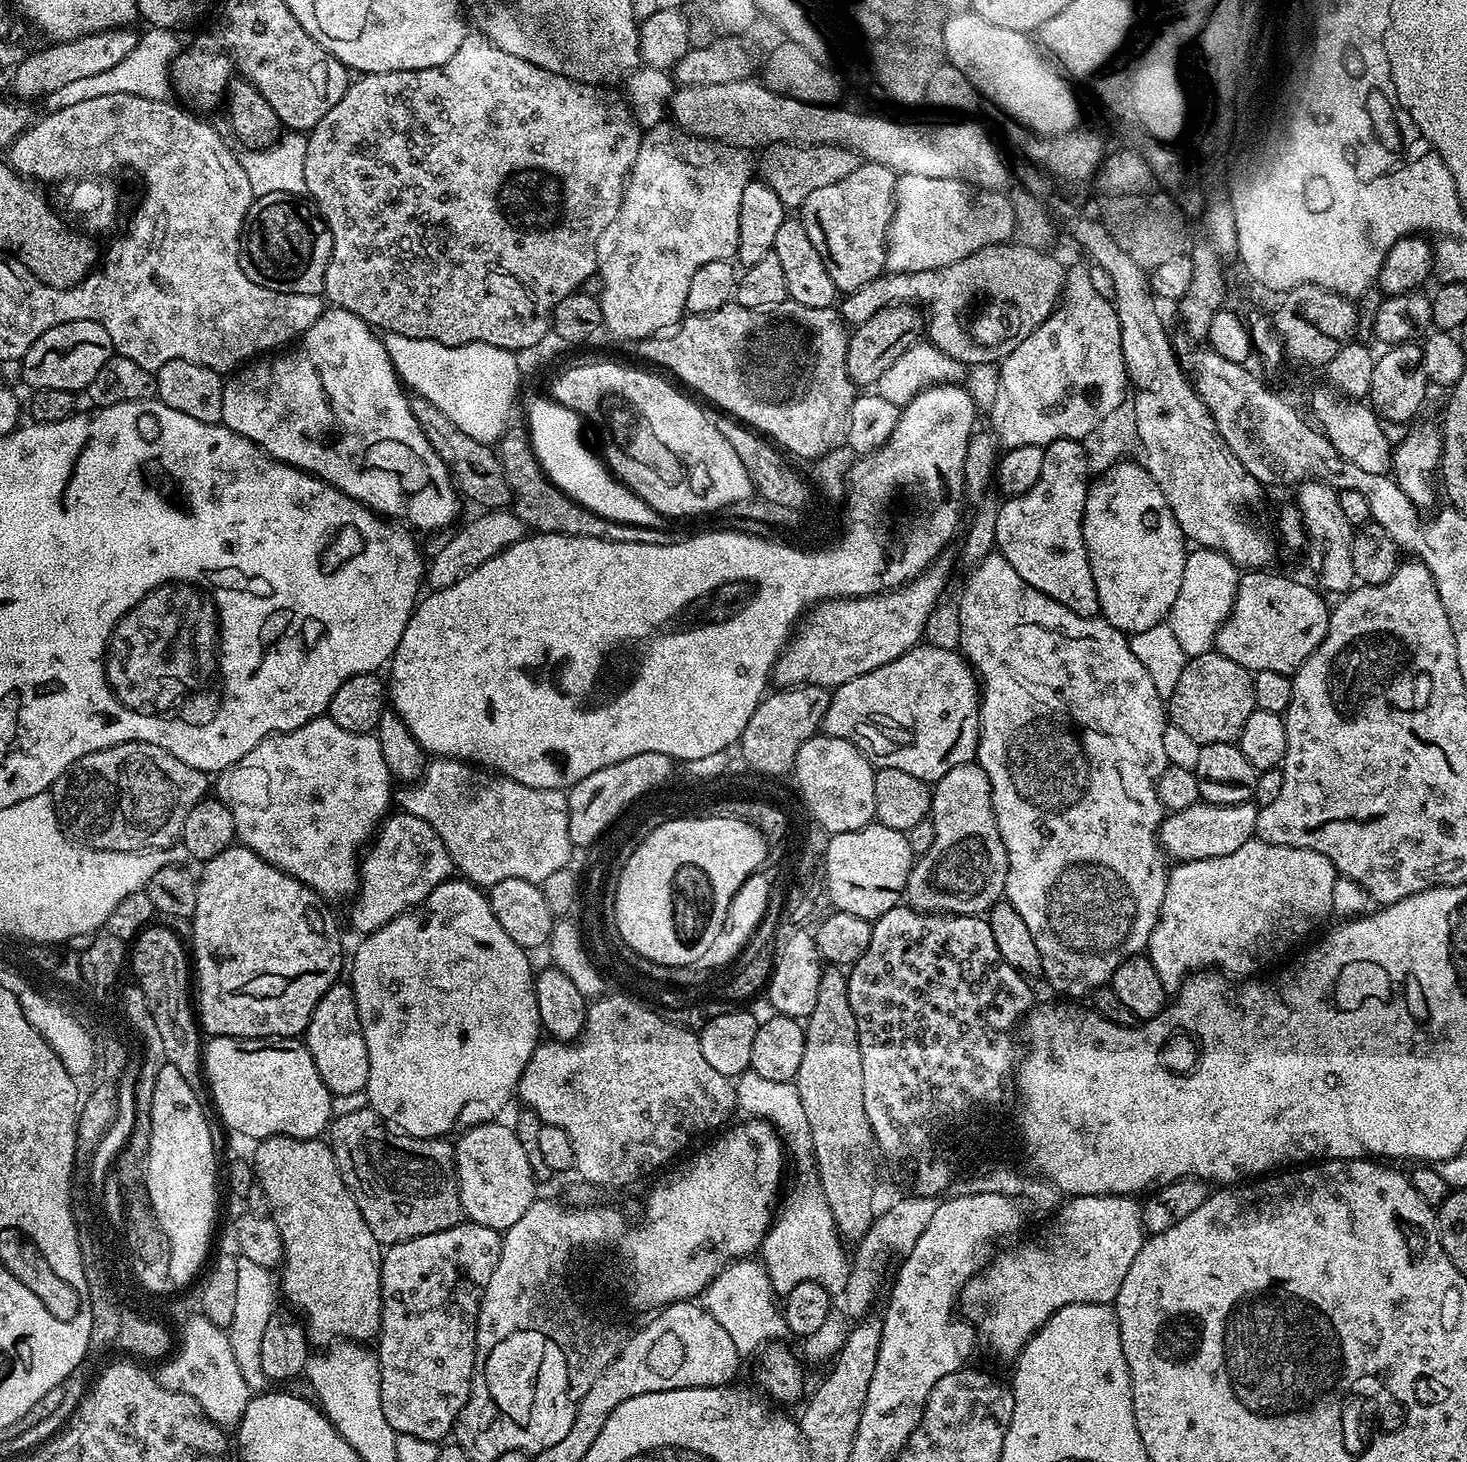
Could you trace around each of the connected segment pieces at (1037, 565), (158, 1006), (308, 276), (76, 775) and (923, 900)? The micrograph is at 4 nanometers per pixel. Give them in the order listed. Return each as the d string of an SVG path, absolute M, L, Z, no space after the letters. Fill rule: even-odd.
M1060 440L1044 448L1042 458L1042 474L1038 474L1038 482L1028 492L1013 495L1013 500L1005 499L998 514L995 547L1001 556L1004 556L1018 574L1034 590L1045 592L1060 604L1074 609L1080 616L1096 616L1100 610L1098 594L1088 551L1084 541L1084 507L1088 498L1090 487L1090 471L1088 466L1088 453L1085 445L1079 440Z
M154 927L144 928L131 945L130 972L132 968L133 974L136 975L135 983L147 993L150 1012L157 1022L168 1063L178 1066L182 1078L190 1082L190 1090L200 1094L205 1091L206 1084L202 1079L202 1032L198 1027L193 1001L192 1004L188 1001L190 956L186 951L185 941L183 944L168 928Z
M284 192L253 199L240 232L238 262L242 274L275 292L320 296L332 253L332 239L324 221L303 199Z
M119 744L86 754L50 789L60 823L81 845L107 852L158 852L180 840L186 814L210 792L207 775L153 744Z
M975 763L954 766L950 774L942 774L942 778L935 781L930 819L936 837L930 850L913 863L908 885L904 888L909 908L925 913L984 916L1002 899L1008 873L1008 851L998 834L991 794L986 774Z

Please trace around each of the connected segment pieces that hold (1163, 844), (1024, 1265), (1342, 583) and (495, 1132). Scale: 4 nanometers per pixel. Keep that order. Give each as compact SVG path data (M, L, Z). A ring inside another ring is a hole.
M1198 802L1194 806L1186 806L1186 810L1168 812L1160 824L1160 847L1176 862L1234 854L1238 846L1246 846L1246 842L1256 836L1257 811L1257 805L1252 802L1234 806Z
M1074 1196L1065 1199L1062 1207L1055 1213L1054 1217L1056 1217L1056 1221L1049 1226L1048 1233L1044 1236L1044 1248L1040 1244L1020 1244L1017 1248L1012 1248L1009 1252L1002 1253L1001 1256L999 1256L999 1254L993 1255L976 1275L971 1276L958 1297L962 1308L965 1308L965 1310L969 1312L967 1315L974 1321L983 1343L985 1340L1002 1359L1012 1362L1019 1356L1020 1351L1028 1345L1028 1339L1033 1336L1055 1312L1062 1310L1062 1306L1070 1306L1071 1304L1112 1304L1113 1301L1115 1301L1118 1290L1122 1290L1122 1282L1126 1278L1127 1272L1130 1271L1130 1262L1134 1262L1134 1258L1138 1258L1138 1250L1142 1250L1146 1239L1144 1223L1140 1217L1141 1205L1136 1203L1137 1201L1131 1196Z
M1317 478L1303 481L1295 492L1300 515L1304 517L1306 553L1308 552L1309 558L1312 559L1312 568L1316 571L1317 578L1320 579L1319 587L1325 593L1347 594L1351 592L1357 583L1353 557L1354 525L1346 522L1339 491L1323 479Z
M501 1122L479 1124L473 1128L465 1128L455 1141L456 1153L456 1185L460 1191L460 1205L464 1207L464 1216L471 1223L490 1226L495 1232L503 1233L538 1198L538 1181L530 1166L530 1158L526 1158L526 1150L522 1150L522 1142L518 1142L515 1127L508 1128Z

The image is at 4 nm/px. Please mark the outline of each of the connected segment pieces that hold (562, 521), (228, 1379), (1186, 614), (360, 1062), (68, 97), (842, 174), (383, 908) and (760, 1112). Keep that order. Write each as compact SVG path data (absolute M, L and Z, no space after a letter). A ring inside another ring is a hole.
M509 426L501 434L498 441L498 459L512 491L511 511L515 512L517 518L524 523L525 529L531 530L533 533L549 532L550 534L562 534L563 536L573 536L574 538L598 538L606 542L634 542L641 546L670 546L674 543L673 537L667 536L667 531L664 528L623 524L617 520L599 516L598 513L590 511L586 506L582 506L577 500L571 500L544 473L544 468L538 462L538 458L532 449L532 439L528 437L527 427L520 426L520 428L516 428L516 426Z
M193 1314L183 1321L182 1328L184 1337L181 1340L179 1337L178 1347L175 1349L176 1357L174 1352L171 1359L159 1365L160 1384L166 1386L166 1390L193 1396L198 1406L202 1406L202 1410L211 1418L212 1423L220 1425L221 1428L228 1430L231 1429L230 1426L239 1425L241 1416L251 1400L252 1389L234 1359L227 1331L203 1314Z
M1197 547L1189 553L1178 598L1168 615L1168 623L1187 657L1200 656L1213 649L1218 630L1232 612L1239 577L1239 569L1221 552Z
M337 982L322 994L318 1006L310 1014L308 1027L302 1033L304 1045L318 1066L318 1074L333 1097L365 1091L370 1078L370 1058L366 1050L366 1038L362 1034L362 1022L358 1018L358 1006L348 982Z
M149 27L146 31L140 32L136 41L136 48L118 62L118 66L110 66L110 70L102 70L102 74L93 74L86 78L69 82L67 86L58 86L46 97L46 106L48 112L57 112L66 106L74 106L78 102L87 102L89 98L102 98L106 94L134 94L138 98L150 98L151 100L164 100L167 92L170 92L170 69L172 61L176 59L181 51L182 44L176 41L176 32L167 28Z
M782 144L775 150L768 150L763 153L764 157L758 160L758 176L778 196L785 209L799 209L816 190L822 190L824 186L830 186L858 170L861 166L861 159L854 152L847 150L829 150L824 146L797 146L795 144Z
M400 810L397 813L397 816L389 815L380 825L370 847L363 853L362 859L359 861L360 887L358 895L355 897L356 905L352 908L352 924L360 931L360 934L378 930L391 920L397 920L402 913L423 905L427 901L428 895L440 884L445 884L454 872L450 854L446 850L442 838L438 838L438 834L434 834L434 826L422 822L422 818L414 818L414 814L409 812Z
M749 1070L738 1077L735 1086L737 1109L743 1112L744 1108L745 1117L768 1121L779 1132L791 1163L792 1160L796 1163L796 1185L789 1190L788 1197L787 1192L783 1197L778 1215L758 1249L759 1259L768 1271L772 1289L783 1294L794 1290L798 1282L818 1282L818 1286L822 1286L829 1294L843 1293L850 1256L848 1252L844 1253L845 1245L820 1185L810 1122L806 1122L806 1110L802 1110L802 1098L798 1098L795 1083L791 1080L762 1078L762 1074Z

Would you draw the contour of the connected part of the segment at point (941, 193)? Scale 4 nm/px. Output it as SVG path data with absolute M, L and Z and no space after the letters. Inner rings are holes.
M905 176L896 185L896 208L892 212L892 224L888 227L888 263L887 271L892 274L917 274L927 272L939 272L941 268L949 268L962 262L967 256L972 256L978 250L982 250L991 244L1005 243L1017 231L1015 206L1011 199L1004 197L1005 193L991 188L977 188L975 184L964 184L960 180L950 178L914 178Z

